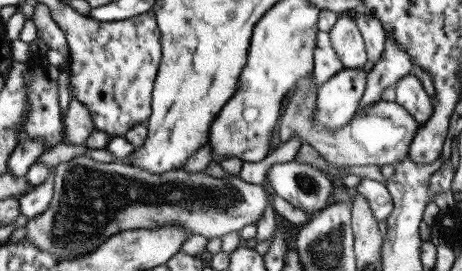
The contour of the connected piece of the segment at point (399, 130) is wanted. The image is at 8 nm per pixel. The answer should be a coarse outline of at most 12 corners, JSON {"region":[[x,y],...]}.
{"region":[[312,72],[287,91],[281,143],[328,164],[394,164],[419,128],[395,101],[360,108],[337,132],[315,124]]}

